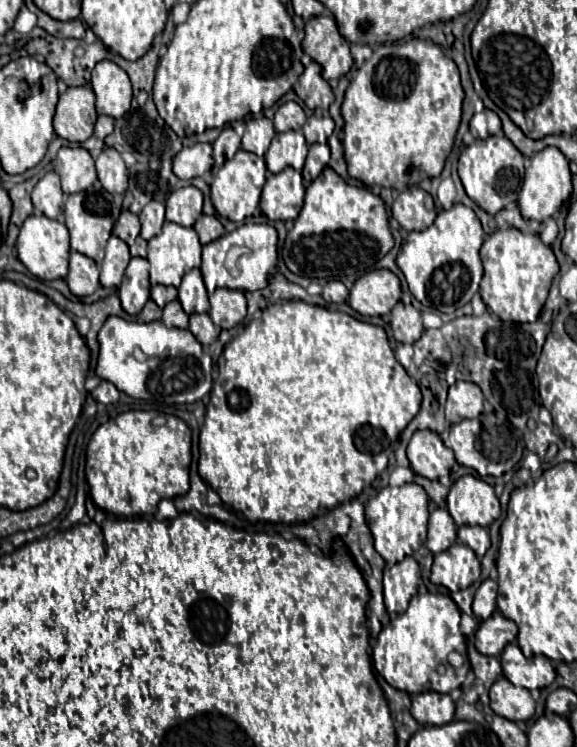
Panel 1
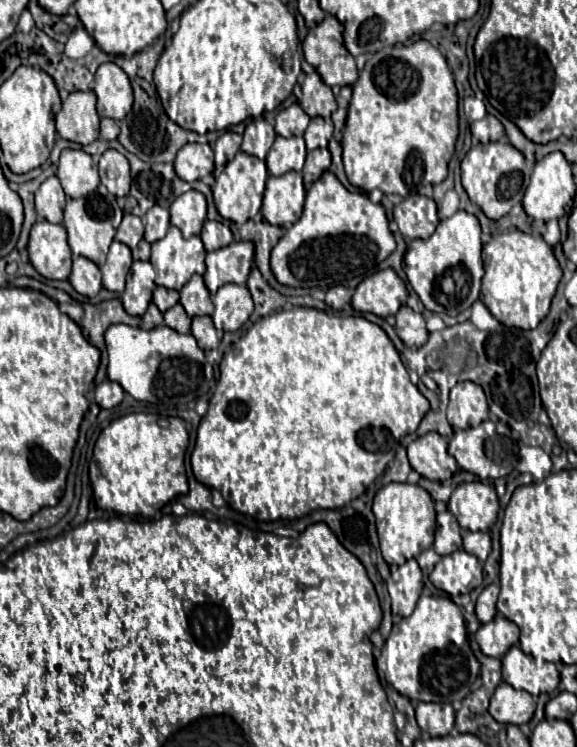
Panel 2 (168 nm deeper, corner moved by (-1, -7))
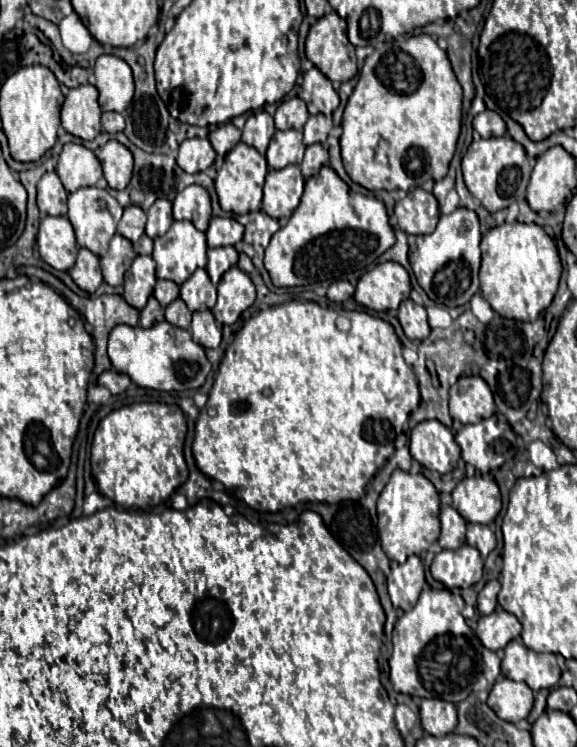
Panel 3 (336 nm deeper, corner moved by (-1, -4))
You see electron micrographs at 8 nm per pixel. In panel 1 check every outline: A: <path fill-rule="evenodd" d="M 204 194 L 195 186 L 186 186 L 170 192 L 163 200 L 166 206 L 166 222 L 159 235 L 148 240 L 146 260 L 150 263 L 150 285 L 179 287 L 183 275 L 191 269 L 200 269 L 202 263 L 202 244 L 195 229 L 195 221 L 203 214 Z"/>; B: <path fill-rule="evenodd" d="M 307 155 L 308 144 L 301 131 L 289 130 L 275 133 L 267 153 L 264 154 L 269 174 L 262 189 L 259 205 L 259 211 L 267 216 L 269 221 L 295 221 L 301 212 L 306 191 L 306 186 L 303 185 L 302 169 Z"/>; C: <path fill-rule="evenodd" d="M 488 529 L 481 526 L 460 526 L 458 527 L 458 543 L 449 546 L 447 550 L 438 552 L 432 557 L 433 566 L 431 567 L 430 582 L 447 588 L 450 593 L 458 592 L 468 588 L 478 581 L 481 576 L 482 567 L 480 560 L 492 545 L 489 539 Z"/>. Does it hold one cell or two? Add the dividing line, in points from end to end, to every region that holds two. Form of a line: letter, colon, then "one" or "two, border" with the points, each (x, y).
A: two, border (166, 221), (174, 221), (180, 225), (191, 227)
B: two, border (301, 171), (288, 166), (278, 172), (271, 172), (269, 174)
C: two, border (458, 543), (466, 545), (479, 561)

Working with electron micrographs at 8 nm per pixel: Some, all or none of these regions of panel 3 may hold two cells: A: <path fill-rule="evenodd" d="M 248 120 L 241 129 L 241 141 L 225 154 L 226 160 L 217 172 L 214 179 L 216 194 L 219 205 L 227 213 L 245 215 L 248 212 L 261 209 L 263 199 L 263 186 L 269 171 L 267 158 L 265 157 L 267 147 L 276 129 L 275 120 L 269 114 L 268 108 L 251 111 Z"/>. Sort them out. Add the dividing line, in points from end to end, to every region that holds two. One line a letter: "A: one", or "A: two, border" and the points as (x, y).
A: two, border (241, 141), (251, 145), (264, 156)

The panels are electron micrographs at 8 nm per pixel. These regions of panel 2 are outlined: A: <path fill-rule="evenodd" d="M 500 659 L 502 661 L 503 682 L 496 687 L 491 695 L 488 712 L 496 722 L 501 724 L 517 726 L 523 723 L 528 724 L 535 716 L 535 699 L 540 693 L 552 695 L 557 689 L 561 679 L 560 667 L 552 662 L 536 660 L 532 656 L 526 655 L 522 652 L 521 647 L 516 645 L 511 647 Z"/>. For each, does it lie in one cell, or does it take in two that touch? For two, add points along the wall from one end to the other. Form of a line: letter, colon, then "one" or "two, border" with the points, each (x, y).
A: two, border (503, 682), (511, 684), (516, 689), (525, 690), (535, 698)

